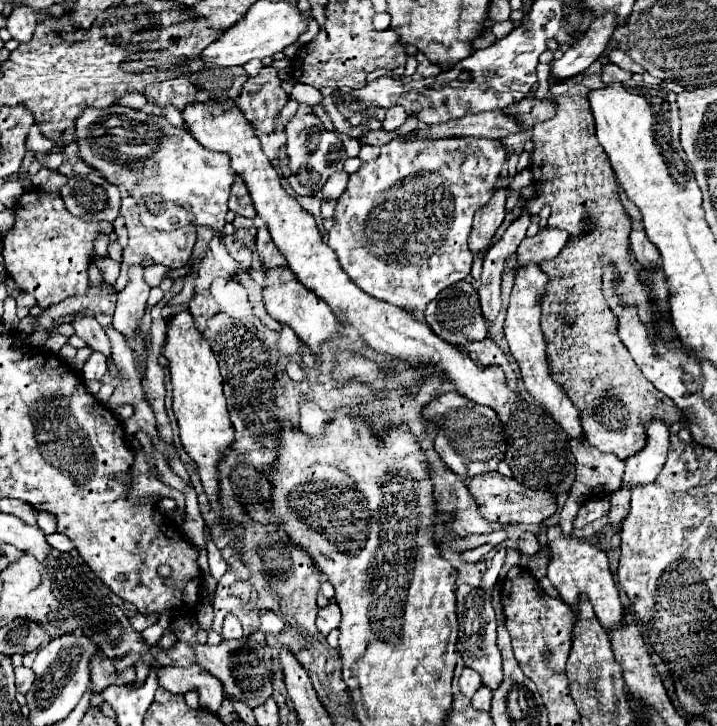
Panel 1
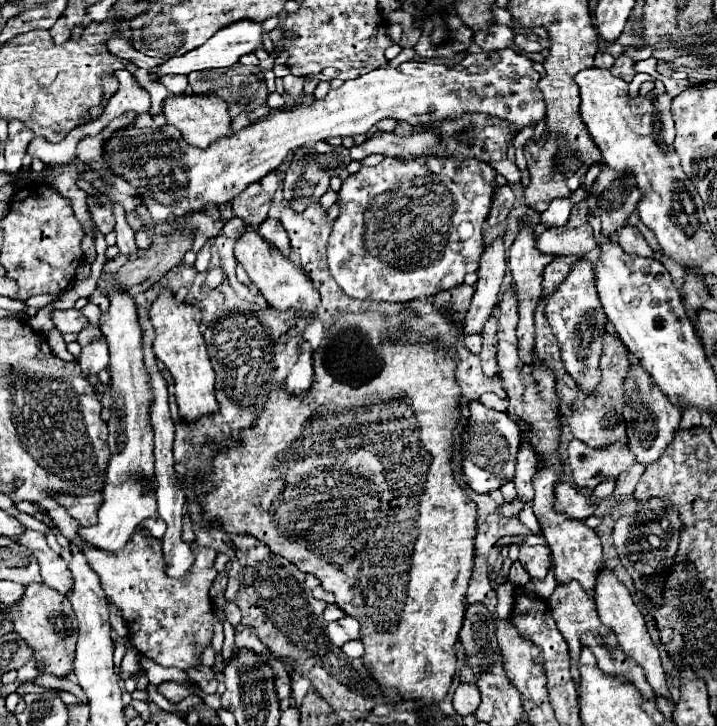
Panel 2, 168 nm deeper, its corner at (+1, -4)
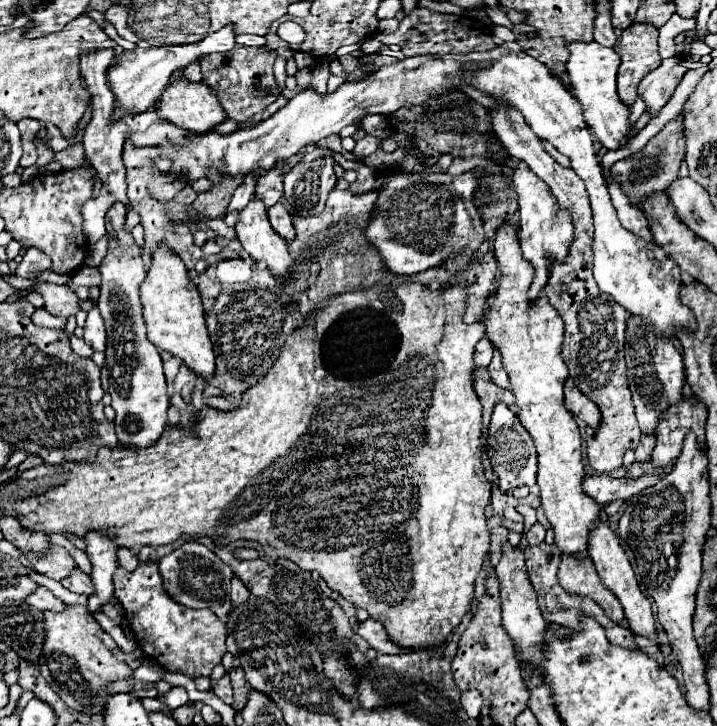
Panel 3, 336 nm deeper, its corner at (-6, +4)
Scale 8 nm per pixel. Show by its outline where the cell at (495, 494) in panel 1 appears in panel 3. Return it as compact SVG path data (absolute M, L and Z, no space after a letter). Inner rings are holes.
M650 473L650 475L636 477L636 479L630 479L630 477L614 479L610 475L592 475L592 477L584 479L582 487L594 501L598 501L600 505L608 505L612 501L628 499L628 497L640 493L642 489L656 485L658 479L662 479L662 473L660 475Z

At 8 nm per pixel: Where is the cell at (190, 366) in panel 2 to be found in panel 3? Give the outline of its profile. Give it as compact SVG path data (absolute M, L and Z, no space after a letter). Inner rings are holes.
M160 243L152 253L152 263L146 279L140 287L140 299L144 305L144 319L148 325L148 339L158 347L180 357L194 373L214 375L214 353L208 339L202 299L196 285L188 277L188 269L182 259L166 245Z

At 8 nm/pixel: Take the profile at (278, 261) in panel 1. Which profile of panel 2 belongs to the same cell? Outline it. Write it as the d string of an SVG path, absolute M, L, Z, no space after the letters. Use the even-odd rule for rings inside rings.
M265 219L261 225L259 225L259 235L271 243L273 247L277 247L285 257L289 255L291 251L291 245L289 245L289 237L287 237L287 231L283 229L281 221L279 219Z

